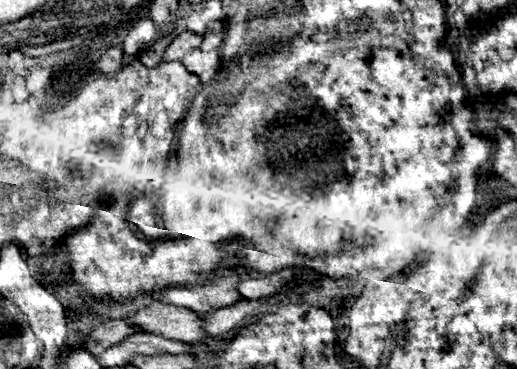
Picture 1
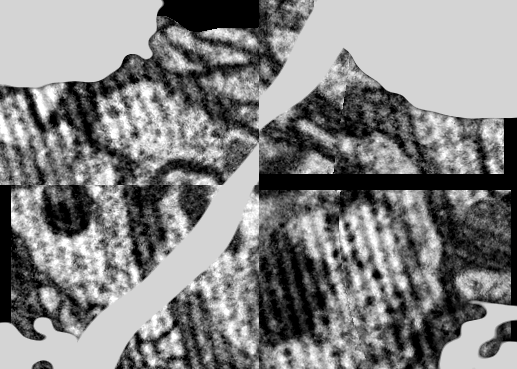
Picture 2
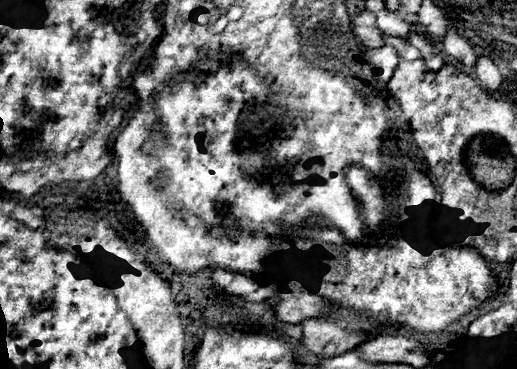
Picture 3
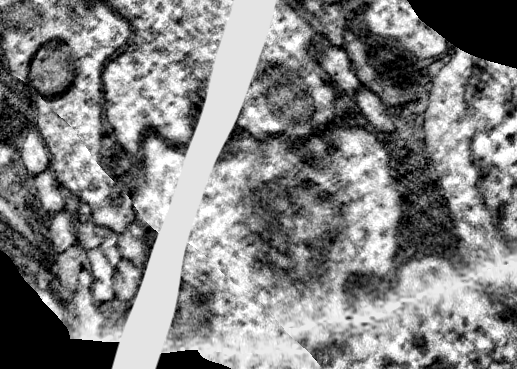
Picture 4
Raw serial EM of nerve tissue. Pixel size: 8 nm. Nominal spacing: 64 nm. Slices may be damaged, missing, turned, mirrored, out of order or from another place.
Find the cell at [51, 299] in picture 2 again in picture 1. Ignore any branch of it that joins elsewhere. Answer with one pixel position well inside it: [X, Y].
[110, 63]

